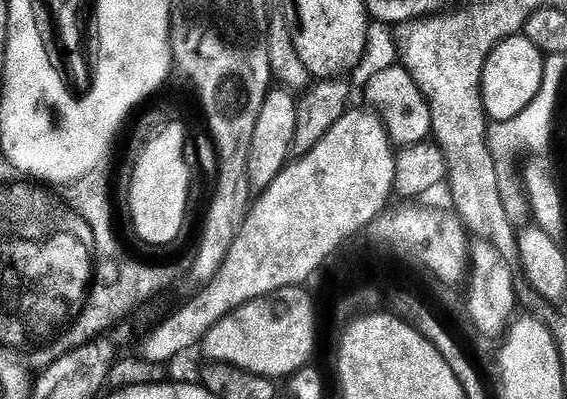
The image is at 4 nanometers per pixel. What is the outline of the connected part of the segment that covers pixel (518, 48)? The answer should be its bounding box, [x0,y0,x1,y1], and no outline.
[480,34,544,121]

